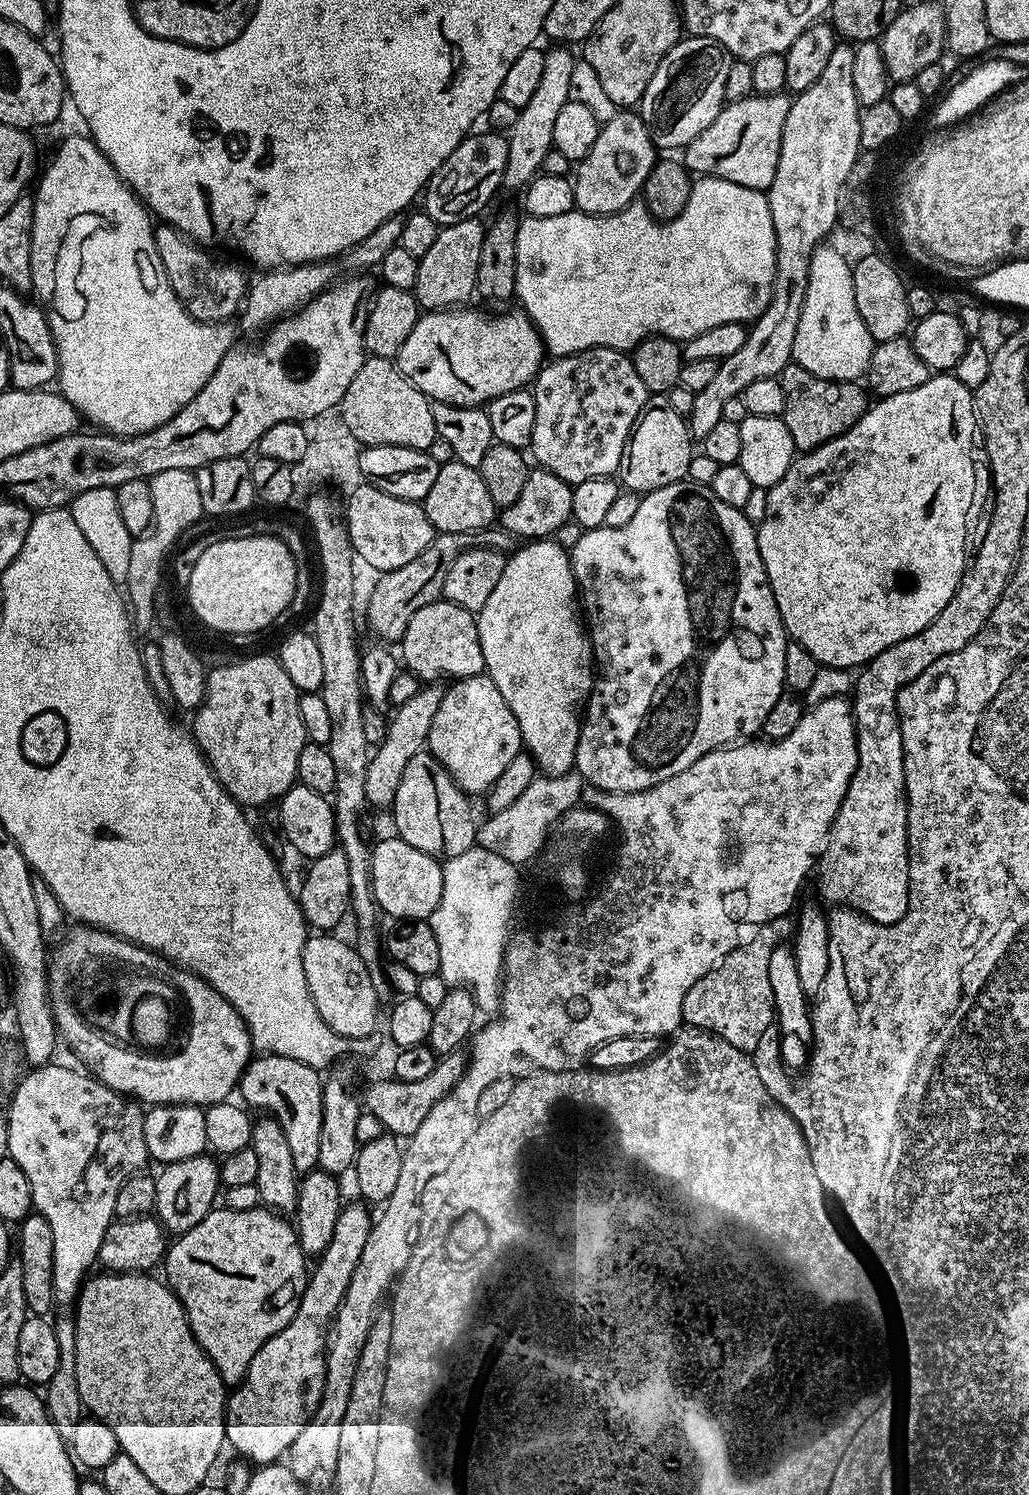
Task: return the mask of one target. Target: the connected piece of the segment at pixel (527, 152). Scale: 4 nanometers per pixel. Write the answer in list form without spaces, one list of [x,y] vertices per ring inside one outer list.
[[[568,46],[549,47],[544,54],[544,65],[542,66],[542,78],[538,78],[538,87],[534,89],[534,95],[530,102],[519,109],[516,120],[507,133],[508,157],[504,167],[503,187],[523,189],[544,167],[544,159],[552,146],[554,138],[554,121],[566,106],[570,99],[570,78],[574,74],[574,66],[577,57],[572,56],[573,49]]]

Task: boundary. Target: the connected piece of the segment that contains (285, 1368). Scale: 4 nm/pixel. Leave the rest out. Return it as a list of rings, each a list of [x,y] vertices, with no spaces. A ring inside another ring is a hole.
[[[364,1202],[358,1204],[345,1203],[338,1214],[338,1222],[334,1222],[334,1234],[330,1237],[330,1246],[321,1252],[311,1269],[308,1285],[300,1296],[298,1310],[294,1318],[278,1334],[266,1338],[262,1342],[262,1350],[254,1354],[250,1361],[250,1370],[246,1370],[244,1379],[239,1385],[231,1389],[224,1409],[224,1434],[227,1447],[237,1452],[237,1457],[251,1462],[256,1466],[275,1464],[292,1447],[294,1438],[302,1434],[302,1430],[318,1410],[320,1399],[324,1393],[324,1379],[326,1378],[326,1345],[330,1340],[330,1325],[336,1319],[336,1311],[340,1308],[342,1298],[346,1298],[346,1290],[350,1286],[350,1278],[354,1278],[354,1270],[358,1266],[358,1258],[362,1258],[362,1250],[366,1250],[366,1238],[370,1238],[370,1230],[374,1223],[374,1216],[368,1213],[369,1205]]]

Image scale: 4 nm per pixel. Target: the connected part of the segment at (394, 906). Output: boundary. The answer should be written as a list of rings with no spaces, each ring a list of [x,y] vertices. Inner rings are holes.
[[[399,838],[375,841],[372,844],[372,889],[381,913],[396,916],[397,921],[427,921],[439,904],[443,890],[442,864],[437,857],[414,850]]]

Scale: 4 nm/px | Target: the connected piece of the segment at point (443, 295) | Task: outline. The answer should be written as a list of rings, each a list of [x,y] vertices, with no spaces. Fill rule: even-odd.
[[[479,219],[463,220],[457,224],[445,224],[441,227],[438,238],[434,238],[434,246],[419,257],[418,278],[416,279],[416,301],[424,310],[447,310],[460,306],[476,290],[478,274],[478,258],[482,254],[485,225]]]

